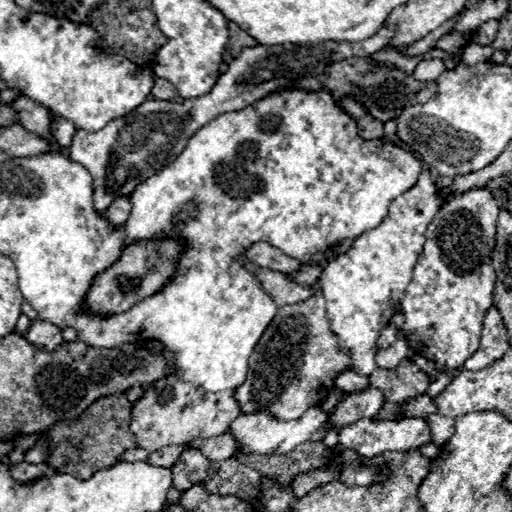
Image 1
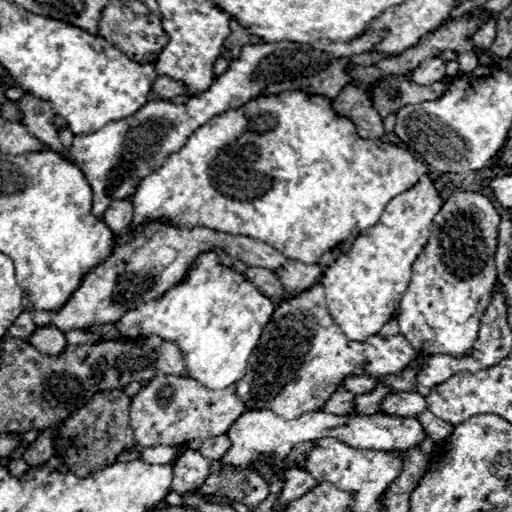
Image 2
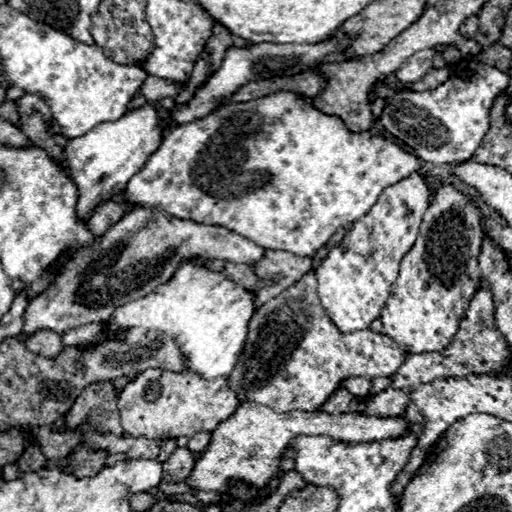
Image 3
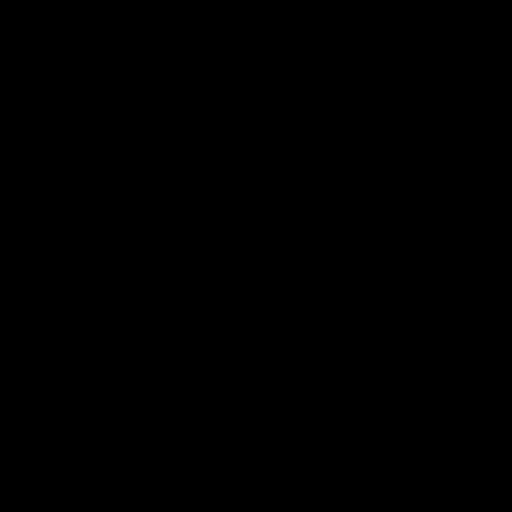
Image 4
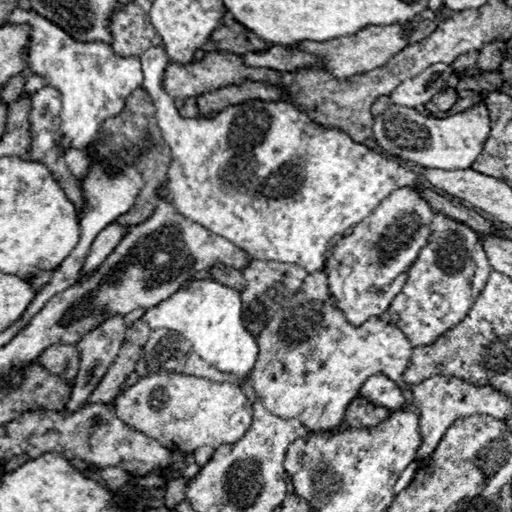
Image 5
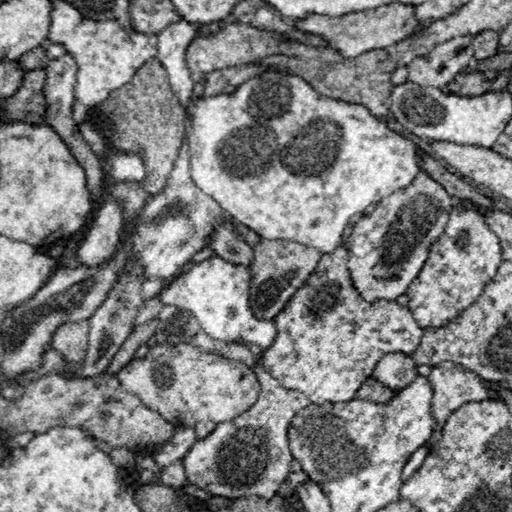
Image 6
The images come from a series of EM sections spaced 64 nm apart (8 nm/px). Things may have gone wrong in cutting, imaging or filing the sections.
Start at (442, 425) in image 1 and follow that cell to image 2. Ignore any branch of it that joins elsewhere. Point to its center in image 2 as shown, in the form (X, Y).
(438, 431)

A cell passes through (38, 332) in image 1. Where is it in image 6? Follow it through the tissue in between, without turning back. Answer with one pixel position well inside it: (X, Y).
(71, 340)

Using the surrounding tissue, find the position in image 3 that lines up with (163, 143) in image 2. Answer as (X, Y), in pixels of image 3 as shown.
(148, 145)

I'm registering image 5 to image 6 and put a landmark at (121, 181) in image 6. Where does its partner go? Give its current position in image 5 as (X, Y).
(110, 214)

